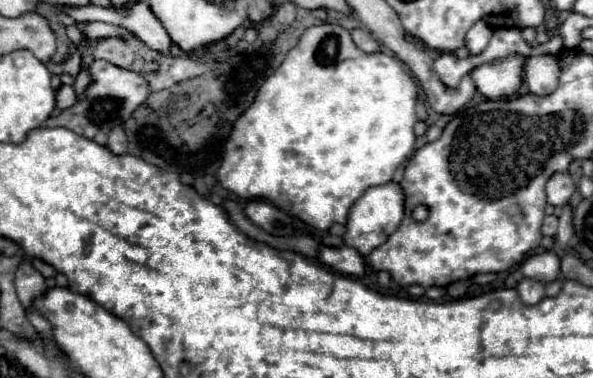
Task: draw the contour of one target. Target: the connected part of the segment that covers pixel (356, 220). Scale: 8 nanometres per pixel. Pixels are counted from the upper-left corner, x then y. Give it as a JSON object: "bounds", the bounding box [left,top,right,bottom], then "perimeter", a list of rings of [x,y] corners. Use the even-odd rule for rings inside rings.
{"bounds":[343,181,405,257],"perimeter":[[[393,181],[379,185],[379,187],[371,187],[363,193],[363,197],[359,197],[347,217],[347,233],[343,235],[343,243],[353,247],[355,251],[359,251],[359,255],[367,257],[375,247],[379,247],[379,243],[385,243],[389,239],[389,235],[399,227],[401,219],[403,219],[403,203],[405,203],[405,193],[401,191],[401,187]]]}

